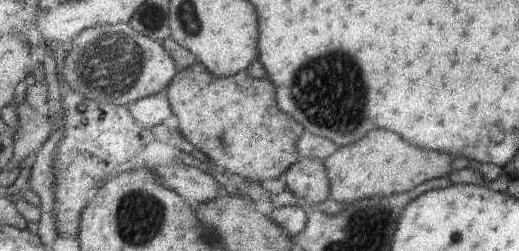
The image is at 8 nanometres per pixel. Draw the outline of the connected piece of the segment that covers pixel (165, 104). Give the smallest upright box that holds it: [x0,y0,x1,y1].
[127,90,174,128]

